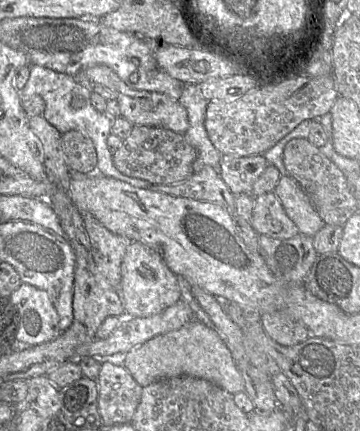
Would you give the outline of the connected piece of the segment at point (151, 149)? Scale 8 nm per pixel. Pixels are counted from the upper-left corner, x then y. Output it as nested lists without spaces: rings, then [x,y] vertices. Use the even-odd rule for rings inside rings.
[[[133,126],[131,134],[113,153],[116,168],[124,175],[149,181],[151,184],[176,184],[193,174],[195,149],[184,135],[161,127]]]

